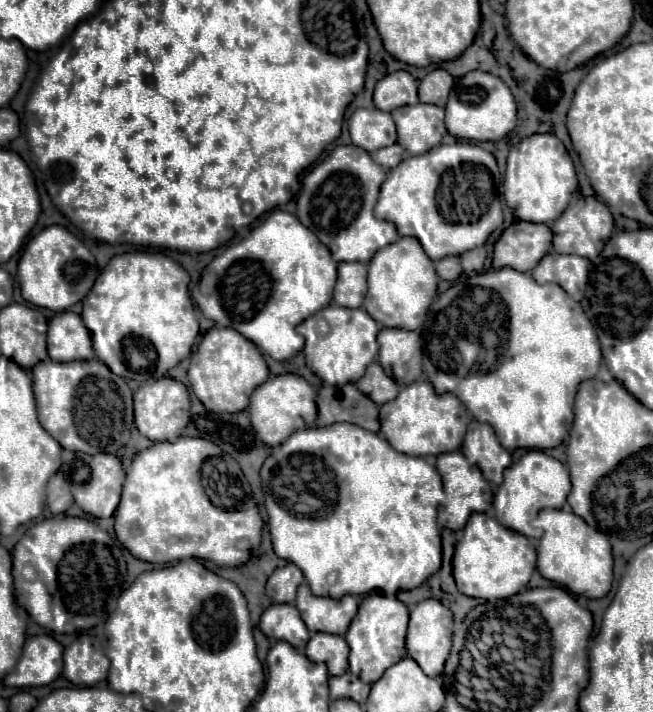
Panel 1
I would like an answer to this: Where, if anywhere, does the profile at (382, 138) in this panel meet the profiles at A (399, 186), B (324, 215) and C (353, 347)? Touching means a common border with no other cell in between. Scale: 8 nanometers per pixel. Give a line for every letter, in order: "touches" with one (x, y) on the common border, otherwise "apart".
A: apart
B: touches (361, 148)
C: apart

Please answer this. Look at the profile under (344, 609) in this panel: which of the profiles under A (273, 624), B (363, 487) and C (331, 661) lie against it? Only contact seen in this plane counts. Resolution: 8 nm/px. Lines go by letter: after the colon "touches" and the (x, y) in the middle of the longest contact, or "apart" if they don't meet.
A: touches (302, 618)
B: touches (329, 596)
C: touches (327, 632)

